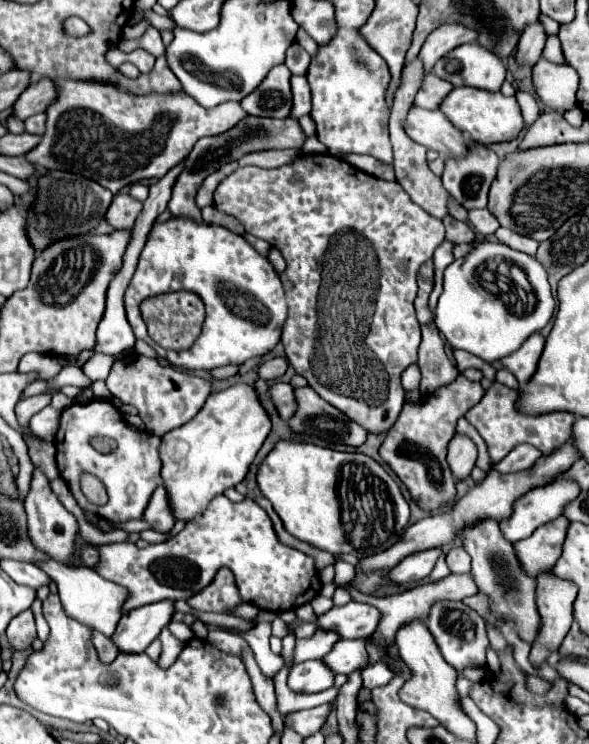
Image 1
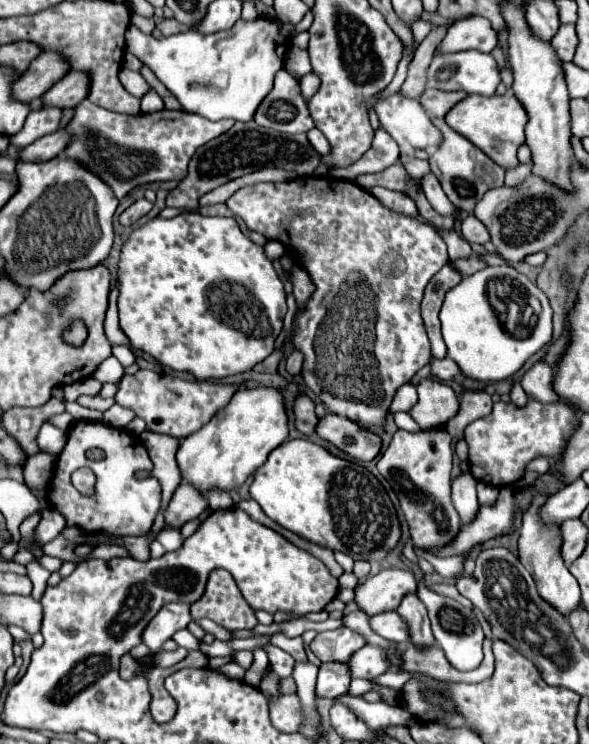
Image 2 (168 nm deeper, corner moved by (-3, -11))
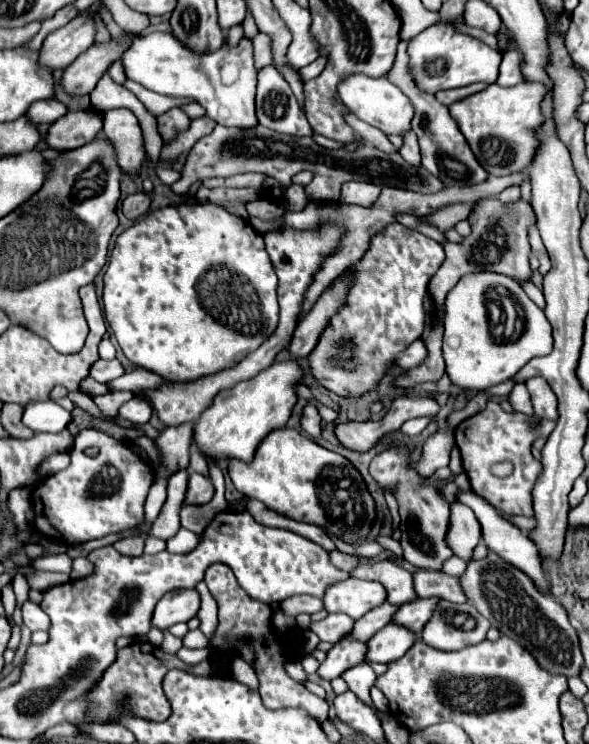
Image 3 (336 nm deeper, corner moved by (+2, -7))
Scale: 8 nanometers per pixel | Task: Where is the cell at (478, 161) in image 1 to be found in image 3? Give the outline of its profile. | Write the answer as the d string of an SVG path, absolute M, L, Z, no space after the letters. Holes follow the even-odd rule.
M401 39L399 45L397 45L397 57L395 57L395 63L391 67L391 71L387 73L387 79L391 83L395 83L413 103L415 107L415 117L413 117L413 133L417 135L419 139L419 145L421 145L421 163L423 167L439 177L447 187L467 187L467 185L477 185L477 183L483 183L487 179L487 173L485 169L479 165L479 161L475 159L469 143L465 141L463 133L459 131L457 123L451 119L449 111L445 105L437 103L437 99L433 99L433 95L421 91L413 79L409 77L409 55L407 55L407 45L409 41L407 39Z

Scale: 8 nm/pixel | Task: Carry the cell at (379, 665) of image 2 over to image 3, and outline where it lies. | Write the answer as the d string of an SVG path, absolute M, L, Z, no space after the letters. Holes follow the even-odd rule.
M393 623L385 625L377 635L367 641L365 663L391 663L401 659L415 643L415 633Z

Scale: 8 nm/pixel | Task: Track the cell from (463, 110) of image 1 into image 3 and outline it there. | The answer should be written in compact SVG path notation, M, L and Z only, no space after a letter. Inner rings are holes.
M493 83L475 95L451 103L449 113L485 171L501 177L525 169L533 157L533 127L541 123L539 101L541 87L537 87L537 83L517 83L513 87L499 87Z

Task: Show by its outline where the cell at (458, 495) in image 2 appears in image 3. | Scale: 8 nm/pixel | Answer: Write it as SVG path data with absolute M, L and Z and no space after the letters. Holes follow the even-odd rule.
M451 501L451 523L447 531L447 543L451 551L469 561L479 539L481 539L481 527L473 511L461 501Z

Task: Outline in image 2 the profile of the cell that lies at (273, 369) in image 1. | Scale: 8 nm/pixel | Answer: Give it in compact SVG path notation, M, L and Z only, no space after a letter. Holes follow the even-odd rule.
M294 349L290 353L290 357L286 359L286 371L288 371L288 375L298 375L300 369L302 369L302 361L304 361L304 355Z

